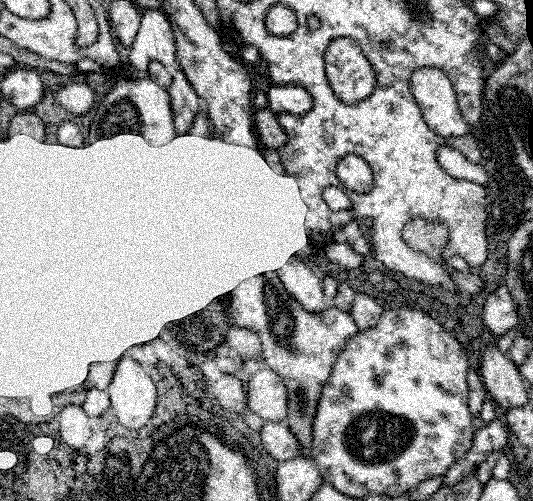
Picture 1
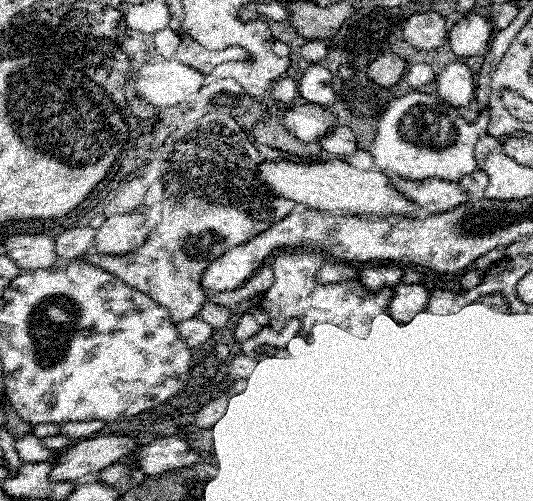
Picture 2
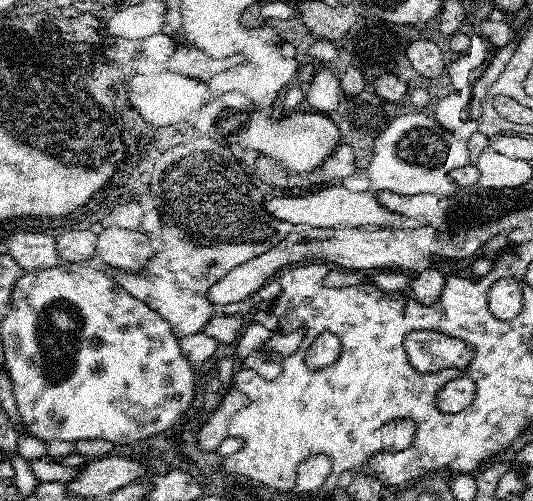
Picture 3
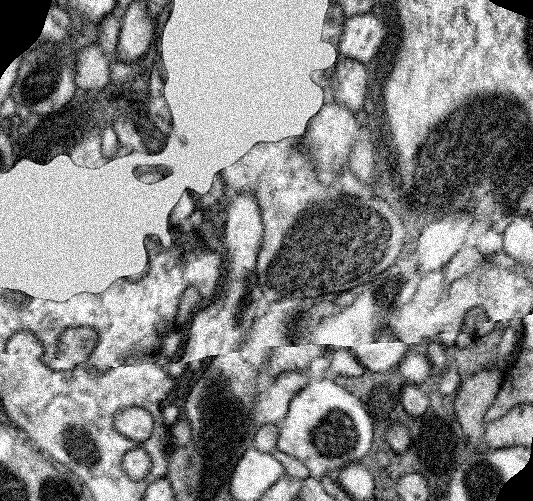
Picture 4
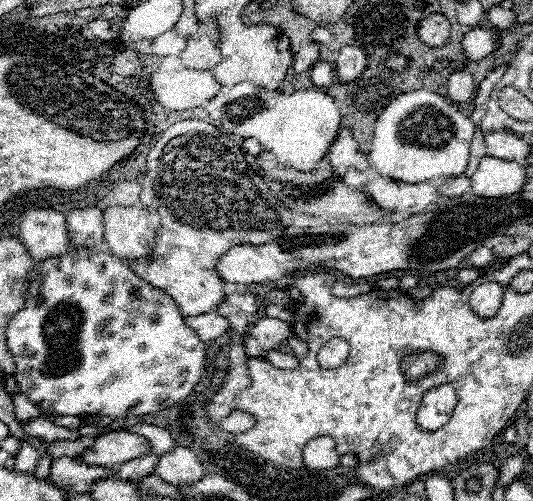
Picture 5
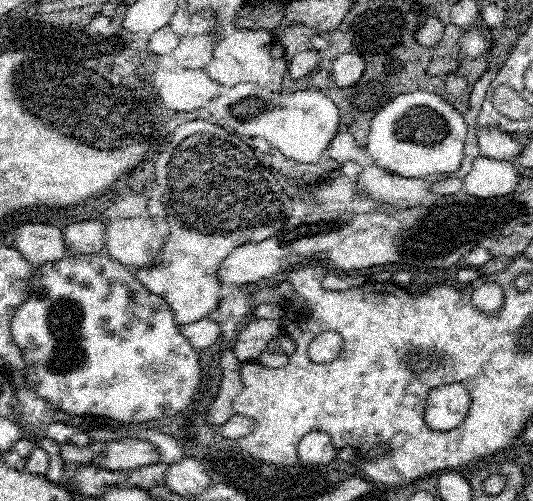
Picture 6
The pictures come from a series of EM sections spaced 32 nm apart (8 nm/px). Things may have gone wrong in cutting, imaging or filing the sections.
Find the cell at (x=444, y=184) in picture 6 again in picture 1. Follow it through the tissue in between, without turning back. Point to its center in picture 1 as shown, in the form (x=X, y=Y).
(x=157, y=71)

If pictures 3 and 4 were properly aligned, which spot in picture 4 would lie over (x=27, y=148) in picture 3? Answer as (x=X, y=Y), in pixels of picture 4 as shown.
(x=455, y=100)

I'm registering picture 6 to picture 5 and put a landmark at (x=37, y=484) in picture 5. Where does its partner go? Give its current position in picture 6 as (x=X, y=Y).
(x=47, y=487)

